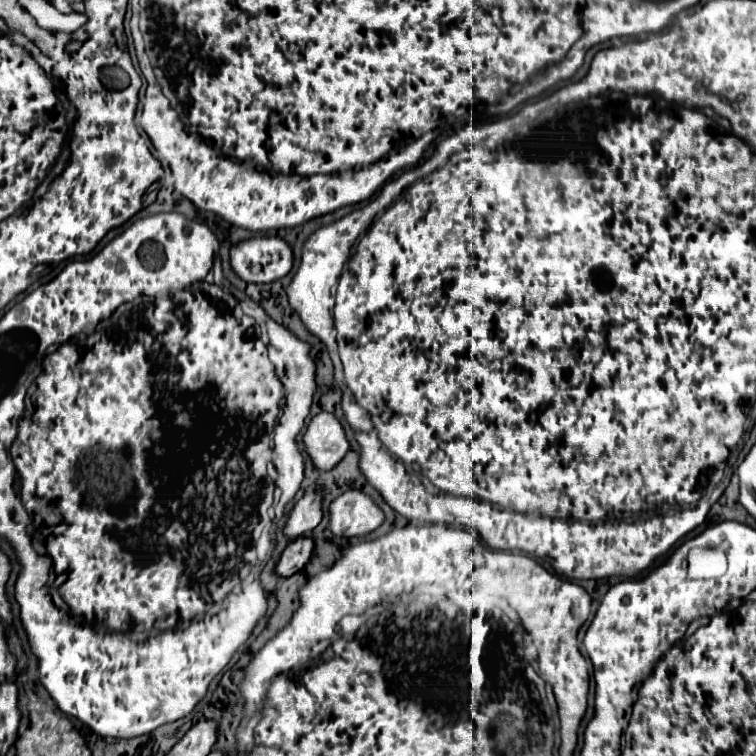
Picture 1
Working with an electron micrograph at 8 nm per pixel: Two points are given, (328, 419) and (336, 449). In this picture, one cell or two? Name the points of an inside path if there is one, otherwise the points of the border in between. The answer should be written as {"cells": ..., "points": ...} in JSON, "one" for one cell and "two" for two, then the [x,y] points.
{"cells":"one","points":[[334,434]]}

